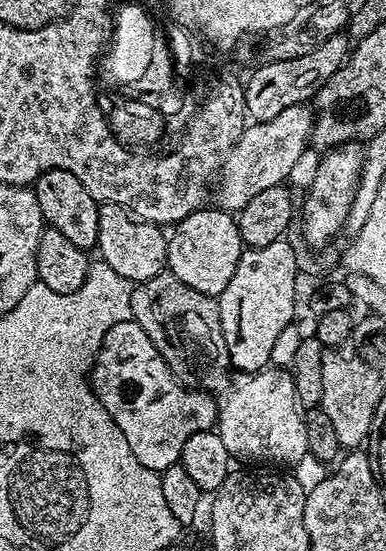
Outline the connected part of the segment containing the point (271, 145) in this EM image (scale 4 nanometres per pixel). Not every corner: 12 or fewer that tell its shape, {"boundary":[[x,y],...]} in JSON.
{"boundary":[[301,103],[251,122],[216,175],[238,213],[284,180],[312,139]]}

